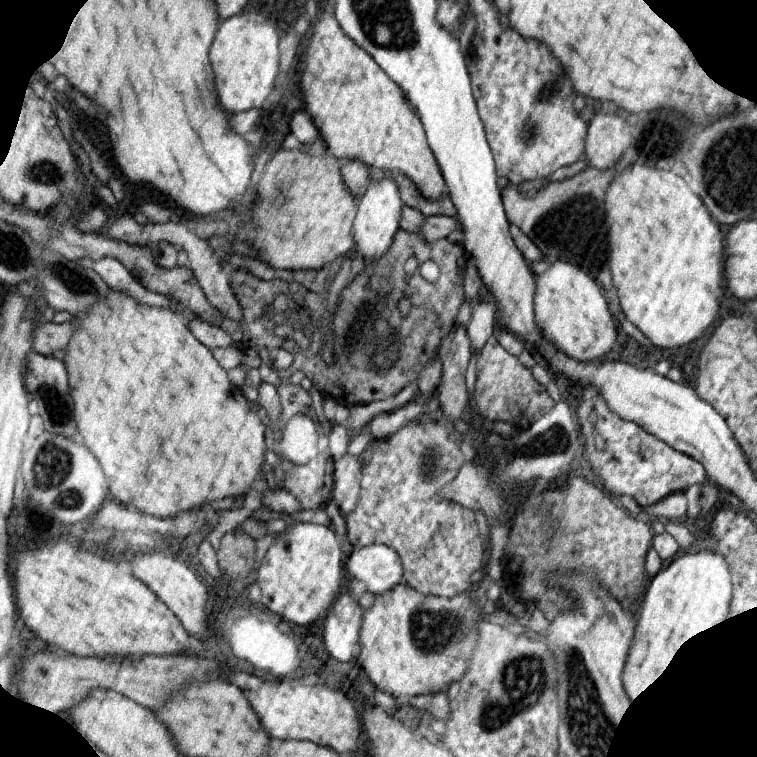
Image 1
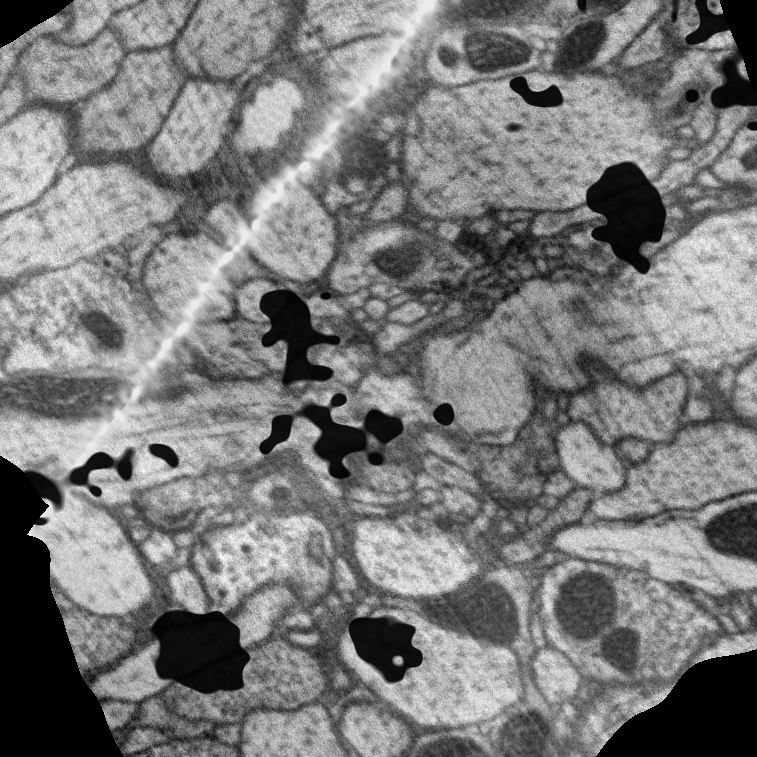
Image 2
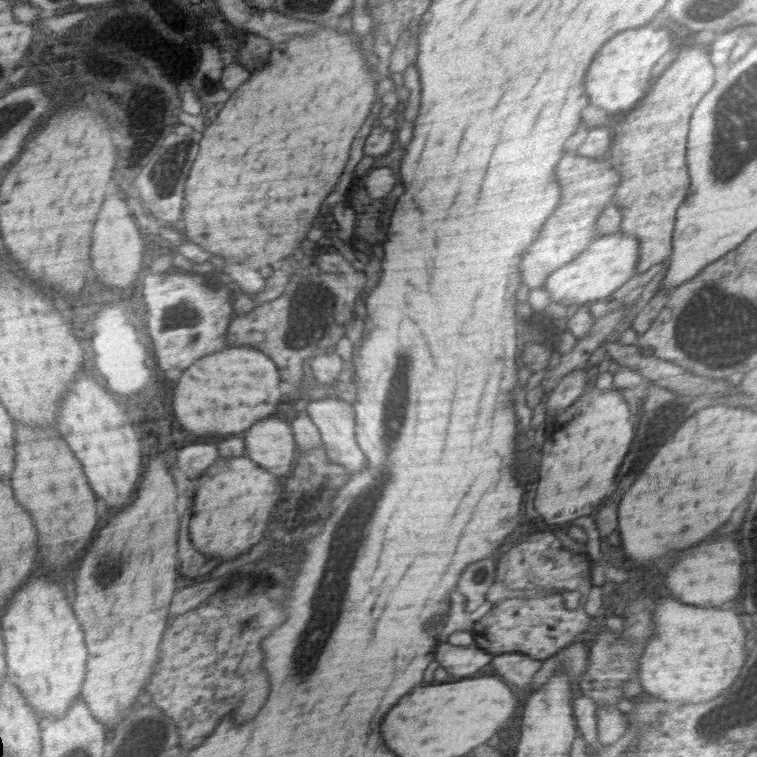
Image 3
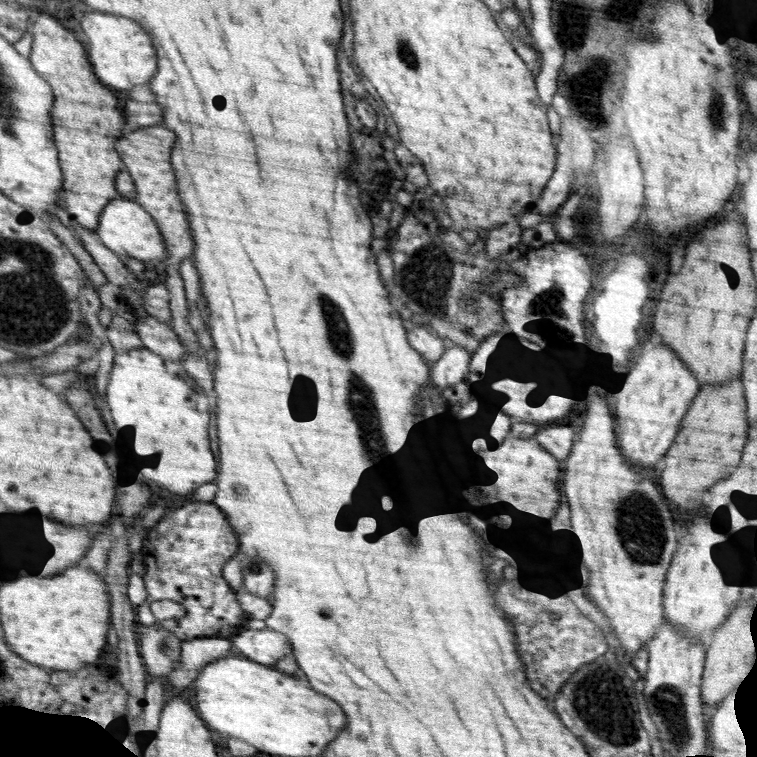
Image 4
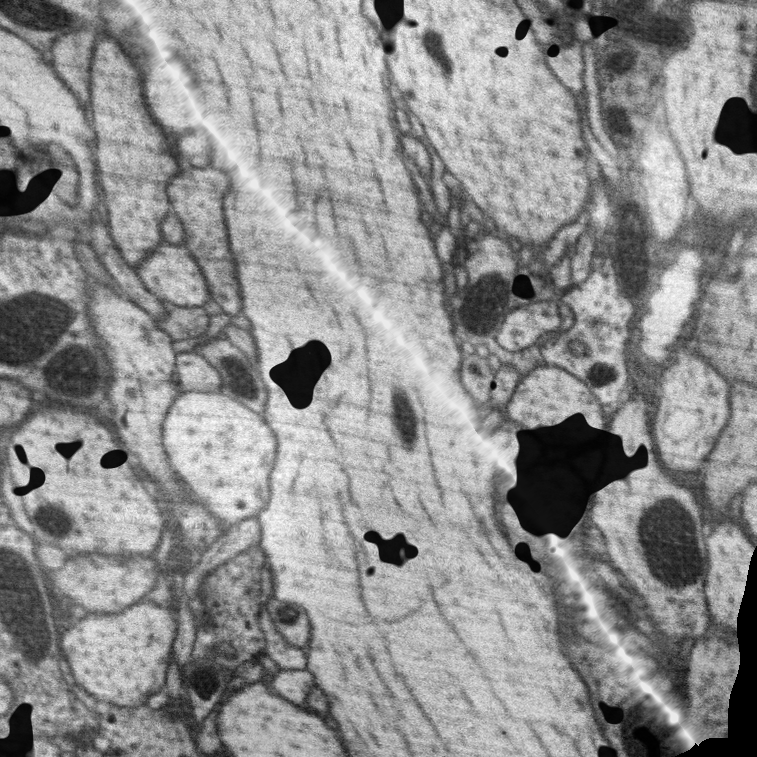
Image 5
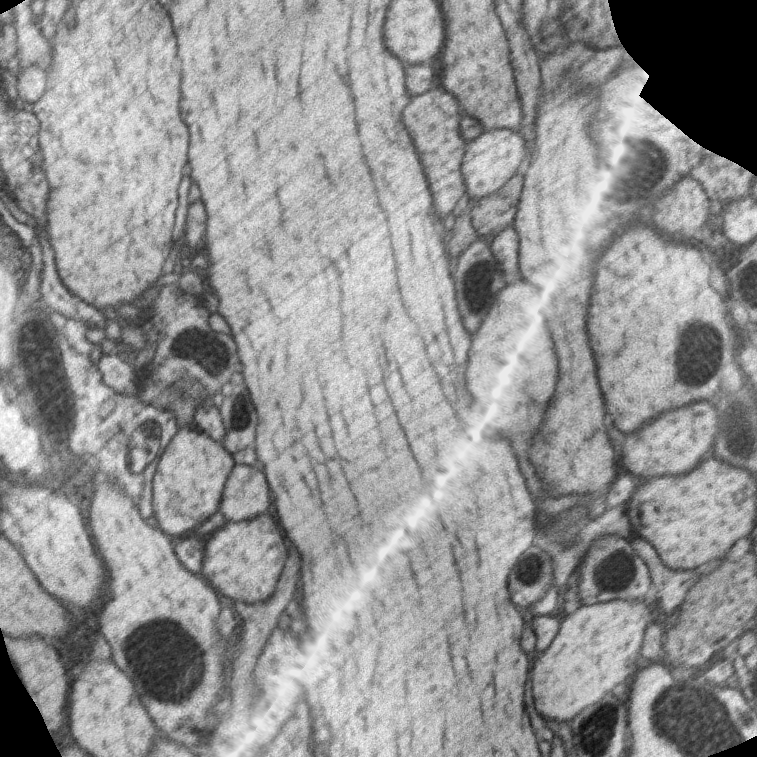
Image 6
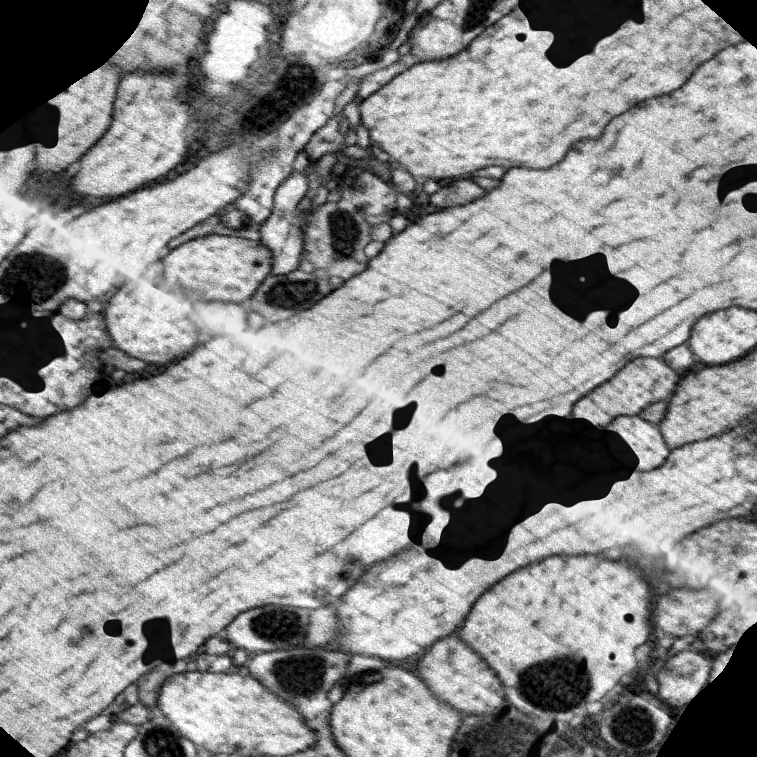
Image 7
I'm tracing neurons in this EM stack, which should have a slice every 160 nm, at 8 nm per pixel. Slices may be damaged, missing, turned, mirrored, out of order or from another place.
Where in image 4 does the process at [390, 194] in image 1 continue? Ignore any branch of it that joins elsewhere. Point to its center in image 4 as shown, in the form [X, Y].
[124, 226]

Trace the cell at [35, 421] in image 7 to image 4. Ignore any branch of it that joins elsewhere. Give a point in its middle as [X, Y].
[599, 704]

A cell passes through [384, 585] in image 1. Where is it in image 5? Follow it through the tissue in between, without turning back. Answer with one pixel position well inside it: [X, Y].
[511, 450]

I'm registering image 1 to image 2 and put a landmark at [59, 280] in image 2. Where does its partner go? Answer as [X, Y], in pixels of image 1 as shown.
[467, 756]

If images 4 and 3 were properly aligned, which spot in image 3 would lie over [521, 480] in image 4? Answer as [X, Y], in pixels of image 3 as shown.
[231, 490]

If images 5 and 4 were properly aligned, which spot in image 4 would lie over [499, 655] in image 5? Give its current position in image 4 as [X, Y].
[445, 606]

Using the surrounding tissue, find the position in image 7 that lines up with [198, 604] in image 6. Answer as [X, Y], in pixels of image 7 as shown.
[84, 297]

